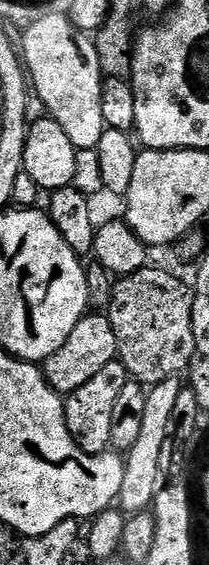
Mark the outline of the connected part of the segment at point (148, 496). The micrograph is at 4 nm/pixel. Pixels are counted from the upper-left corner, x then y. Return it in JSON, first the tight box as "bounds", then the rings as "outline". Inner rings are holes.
{"bounds":[116,376,184,514],"outline":[[[172,376],[166,381],[151,387],[146,393],[148,402],[144,409],[142,433],[138,435],[136,446],[125,453],[124,482],[120,485],[120,494],[116,501],[117,507],[123,513],[133,514],[147,511],[154,503],[156,494],[156,477],[160,471],[160,450],[164,450],[164,442],[168,434],[168,421],[172,418],[172,409],[176,406],[176,398],[184,387],[178,376]]]}

